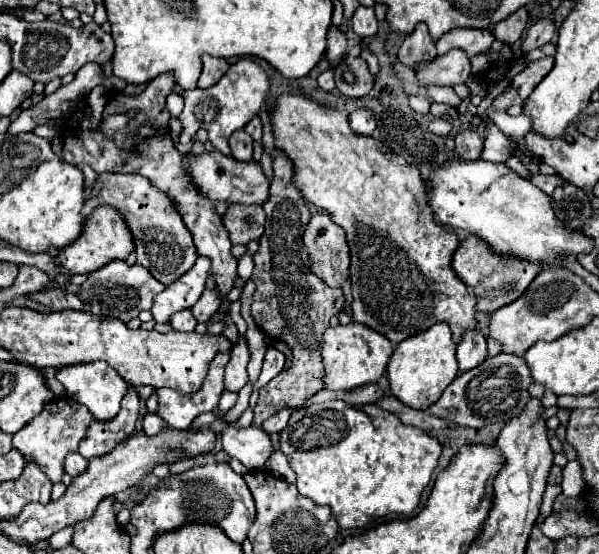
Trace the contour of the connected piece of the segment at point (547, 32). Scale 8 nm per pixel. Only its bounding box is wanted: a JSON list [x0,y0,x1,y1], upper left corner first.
[524,17,556,53]

